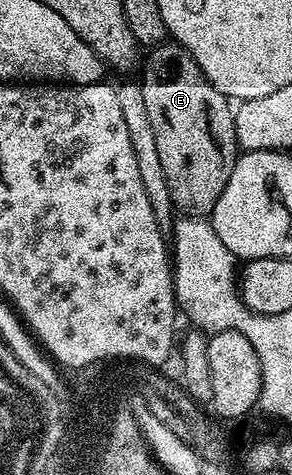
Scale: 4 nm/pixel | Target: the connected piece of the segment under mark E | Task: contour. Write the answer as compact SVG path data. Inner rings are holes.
M166 42L157 45L148 53L145 69L141 72L139 83L143 90L143 103L147 105L147 118L151 118L151 131L155 133L155 146L159 150L159 158L163 165L163 174L167 174L167 190L171 190L171 202L181 216L205 218L210 215L219 202L219 194L223 194L223 186L227 186L227 178L231 178L231 170L235 170L235 162L239 155L235 138L235 108L229 97L224 96L199 70L199 62L191 58L191 54L183 45Z

